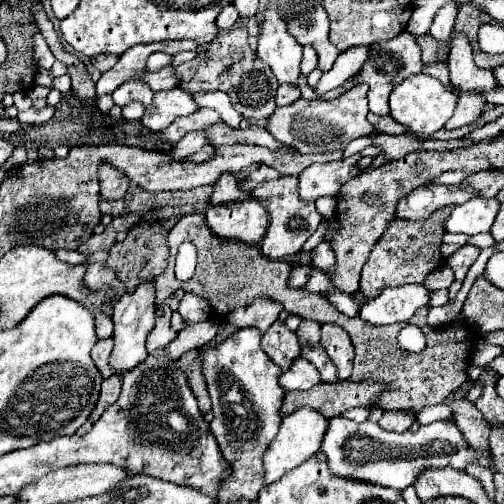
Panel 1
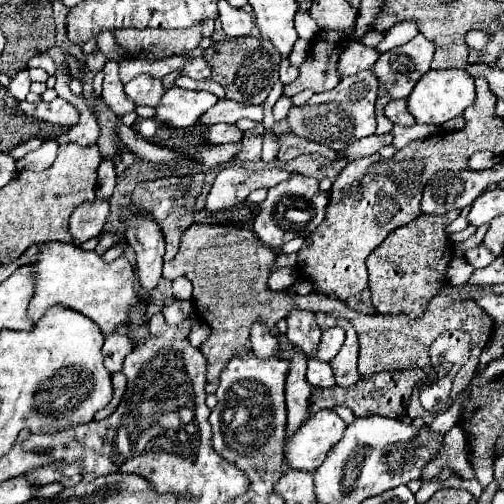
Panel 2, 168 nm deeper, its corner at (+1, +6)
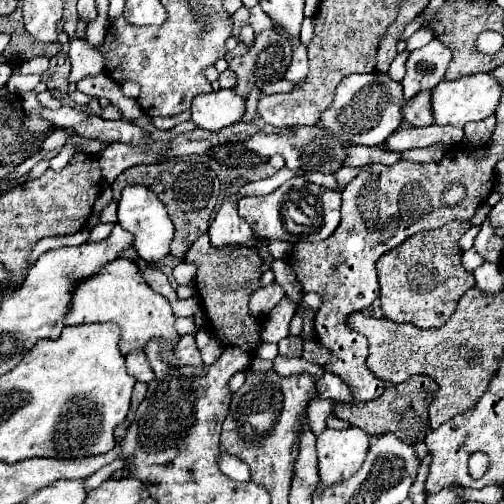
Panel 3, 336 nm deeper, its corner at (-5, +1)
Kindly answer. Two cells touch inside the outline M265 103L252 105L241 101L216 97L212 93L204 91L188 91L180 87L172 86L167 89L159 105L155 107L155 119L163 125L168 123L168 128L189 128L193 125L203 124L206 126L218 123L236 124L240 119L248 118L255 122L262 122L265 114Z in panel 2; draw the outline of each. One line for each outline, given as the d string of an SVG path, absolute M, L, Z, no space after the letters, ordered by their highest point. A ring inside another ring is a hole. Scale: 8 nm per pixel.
M172 86L167 89L159 105L155 107L155 119L162 125L162 121L168 123L168 128L189 128L199 124L202 115L208 109L214 107L218 103L218 100L219 97L216 97L212 93L195 90L188 91L188 89Z
M227 98L218 100L214 107L208 109L199 120L199 124L206 126L218 123L236 124L240 119L248 118L255 122L262 122L265 114L265 103L252 105Z

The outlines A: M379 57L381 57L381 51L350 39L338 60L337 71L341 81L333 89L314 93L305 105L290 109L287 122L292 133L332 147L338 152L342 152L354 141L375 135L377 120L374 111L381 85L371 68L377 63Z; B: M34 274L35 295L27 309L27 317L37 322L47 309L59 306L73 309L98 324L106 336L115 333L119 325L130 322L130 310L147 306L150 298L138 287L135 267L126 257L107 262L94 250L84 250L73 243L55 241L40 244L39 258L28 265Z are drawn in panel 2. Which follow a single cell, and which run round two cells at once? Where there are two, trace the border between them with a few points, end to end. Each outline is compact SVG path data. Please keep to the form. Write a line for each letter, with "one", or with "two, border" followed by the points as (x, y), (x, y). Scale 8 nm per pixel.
A: two, border (370, 70), (365, 68), (341, 78)
B: one

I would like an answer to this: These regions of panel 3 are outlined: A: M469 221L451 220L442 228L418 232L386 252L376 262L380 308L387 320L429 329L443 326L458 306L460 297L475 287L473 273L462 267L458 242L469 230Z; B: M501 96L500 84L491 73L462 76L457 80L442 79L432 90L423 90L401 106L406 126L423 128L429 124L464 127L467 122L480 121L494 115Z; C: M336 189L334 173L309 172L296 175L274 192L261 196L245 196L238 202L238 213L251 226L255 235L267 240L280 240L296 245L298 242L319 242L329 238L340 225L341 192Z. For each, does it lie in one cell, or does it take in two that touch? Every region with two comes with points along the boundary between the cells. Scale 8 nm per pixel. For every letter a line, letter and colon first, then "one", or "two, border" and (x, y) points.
A: one
B: two, border (431, 90), (430, 110), (433, 122)
C: two, border (302, 174), (308, 181), (322, 187), (334, 189)

